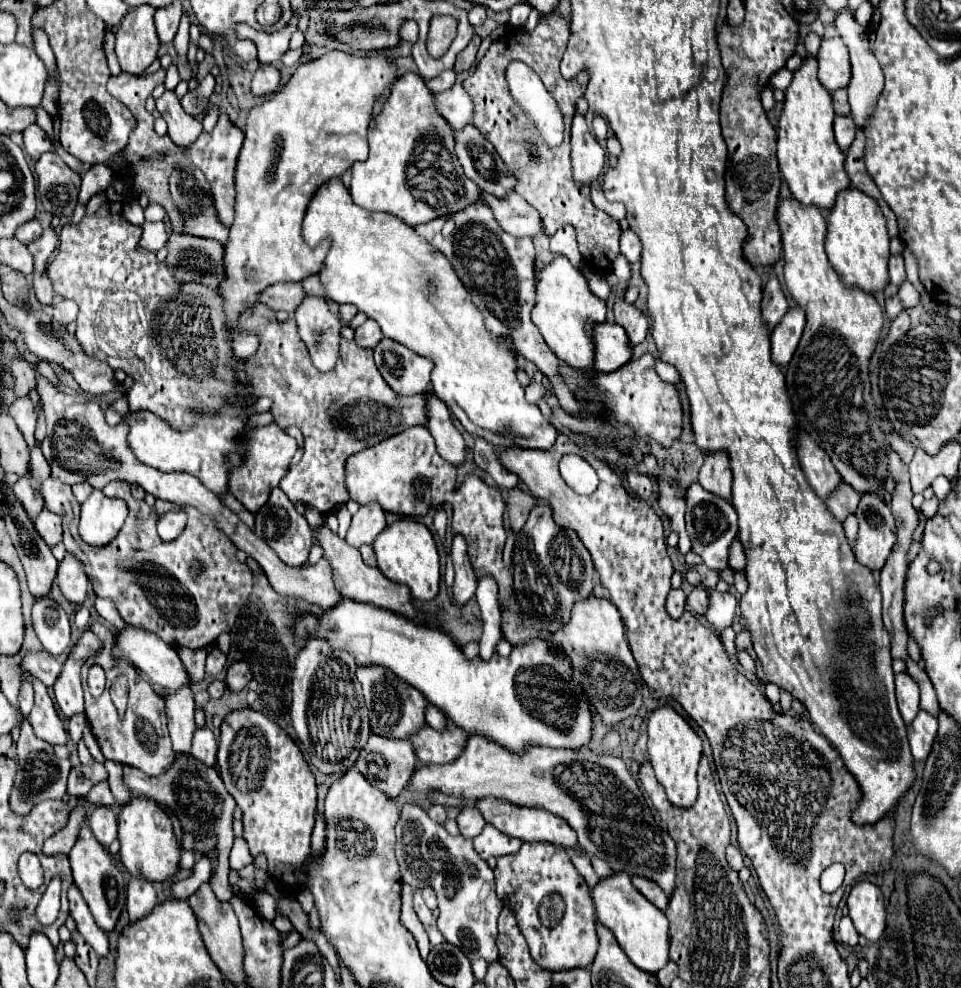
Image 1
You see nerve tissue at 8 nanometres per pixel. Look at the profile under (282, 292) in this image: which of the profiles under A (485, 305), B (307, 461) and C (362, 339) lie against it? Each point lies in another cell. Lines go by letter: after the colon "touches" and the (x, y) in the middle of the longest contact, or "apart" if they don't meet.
A: apart
B: touches (266, 306)
C: apart

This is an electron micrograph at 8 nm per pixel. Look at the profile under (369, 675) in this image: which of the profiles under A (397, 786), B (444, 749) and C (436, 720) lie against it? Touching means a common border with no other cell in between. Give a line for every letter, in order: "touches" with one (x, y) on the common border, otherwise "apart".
A: touches (390, 737)
B: touches (417, 732)
C: touches (425, 712)

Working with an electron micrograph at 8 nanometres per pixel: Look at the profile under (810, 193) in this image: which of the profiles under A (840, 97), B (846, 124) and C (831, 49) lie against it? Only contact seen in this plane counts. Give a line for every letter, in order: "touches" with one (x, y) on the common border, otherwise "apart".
A: touches (832, 104)
B: touches (834, 137)
C: touches (818, 77)

